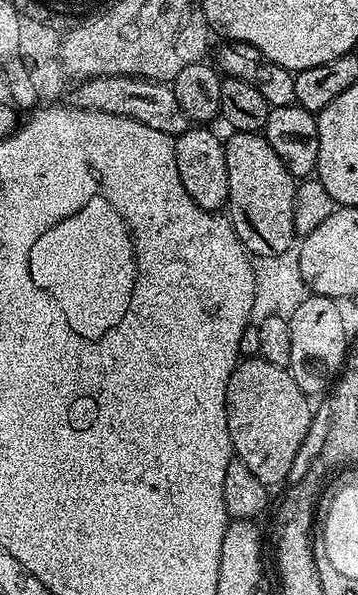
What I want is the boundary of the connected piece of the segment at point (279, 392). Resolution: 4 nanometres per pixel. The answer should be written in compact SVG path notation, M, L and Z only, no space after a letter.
M253 357L247 362L239 361L228 380L226 419L230 445L237 461L243 462L260 484L274 488L287 481L296 454L310 431L315 407L311 395L296 384L287 367Z

